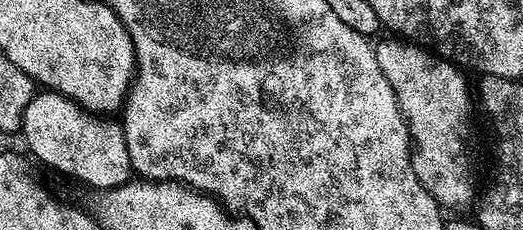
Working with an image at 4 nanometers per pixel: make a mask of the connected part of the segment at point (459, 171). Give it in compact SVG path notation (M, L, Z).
M390 39L378 41L374 50L379 68L391 84L409 124L415 176L419 176L419 184L431 192L438 206L446 211L464 211L461 210L464 206L474 205L479 190L479 186L473 183L473 166L469 163L469 146L465 143L469 138L469 117L473 110L475 114L471 82L469 86L460 67L438 58L432 51L404 39Z

